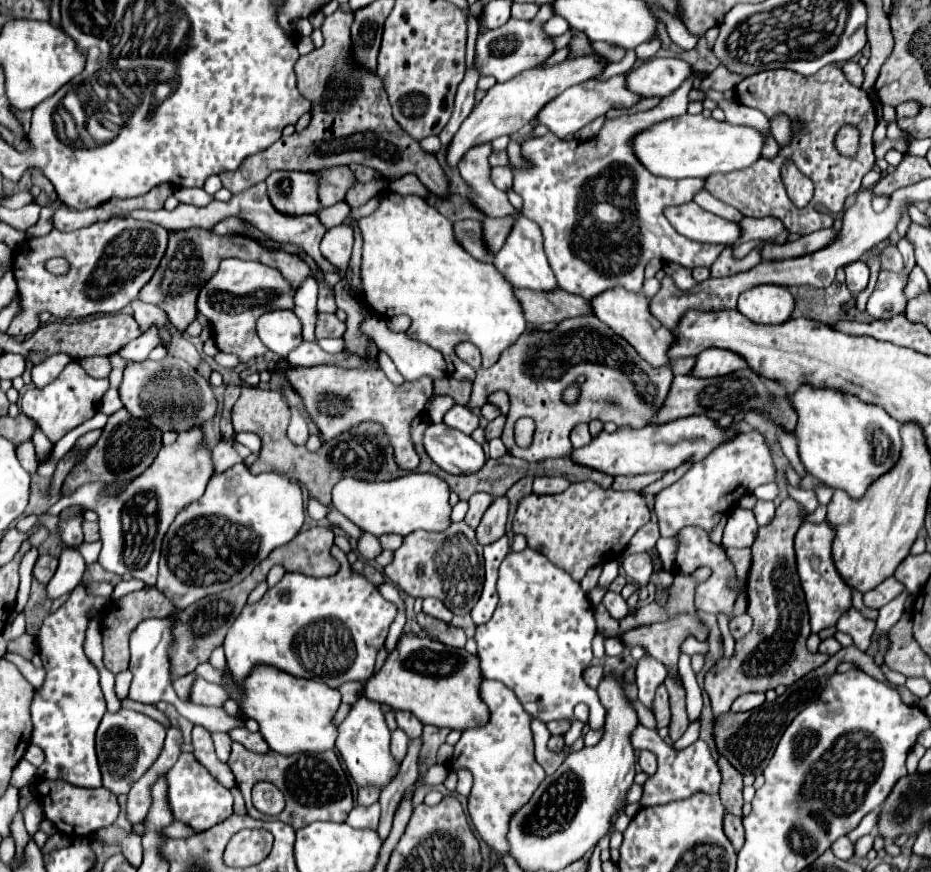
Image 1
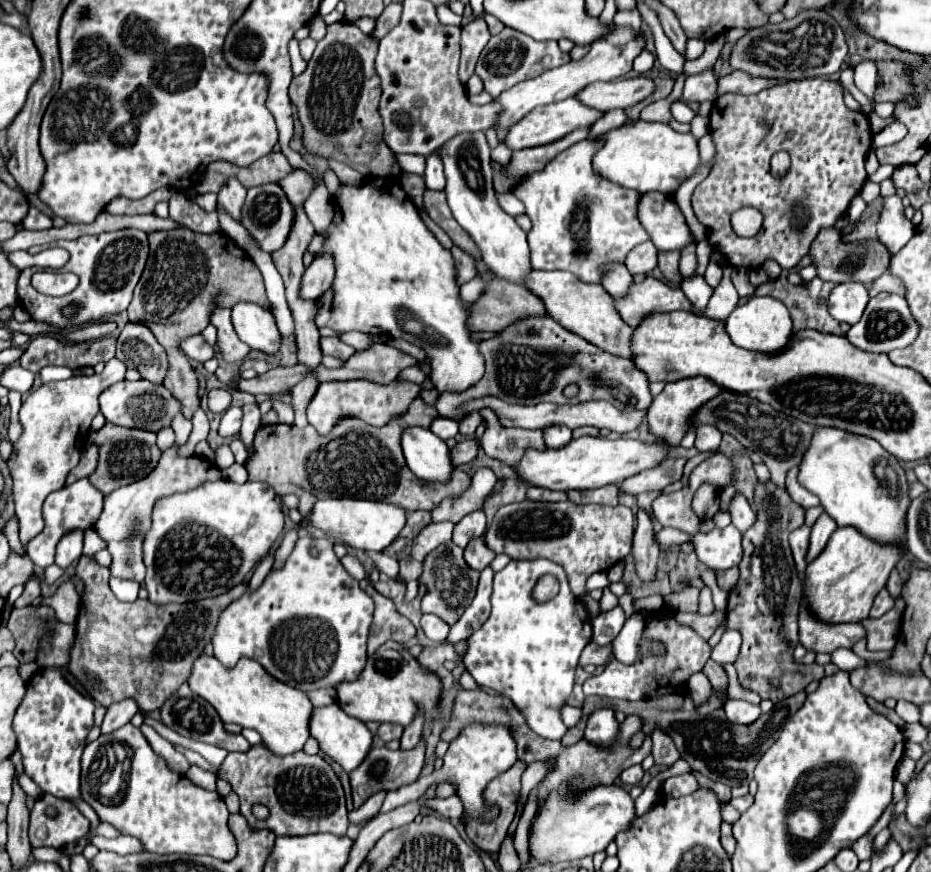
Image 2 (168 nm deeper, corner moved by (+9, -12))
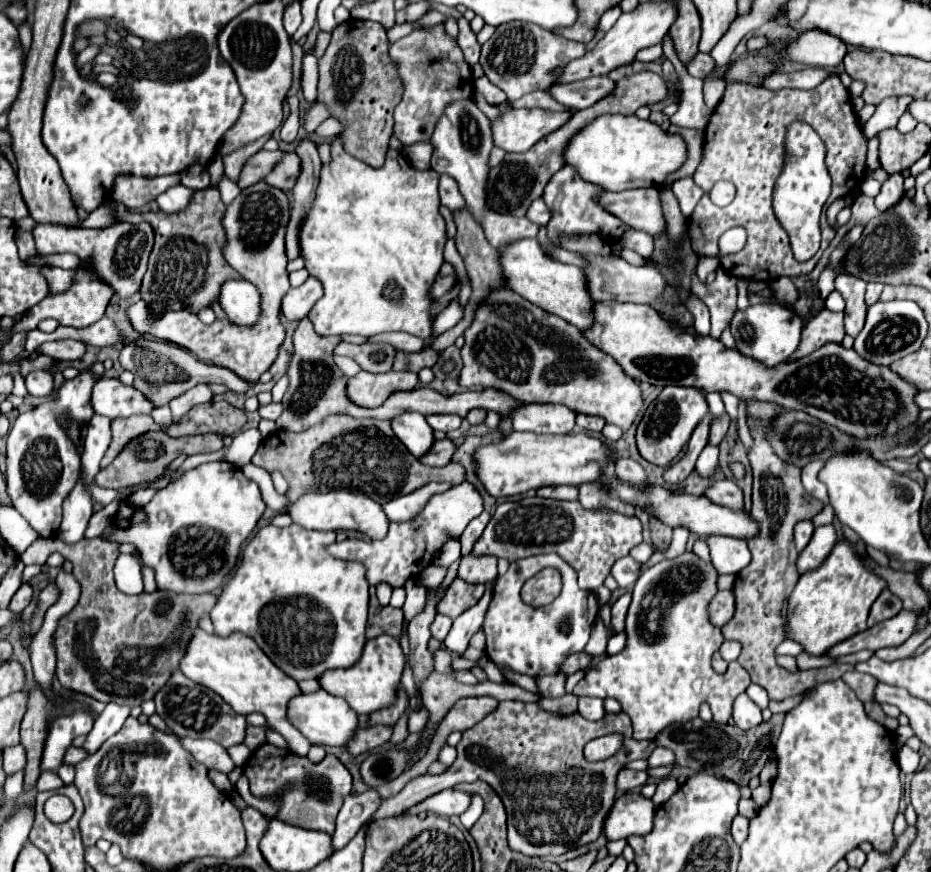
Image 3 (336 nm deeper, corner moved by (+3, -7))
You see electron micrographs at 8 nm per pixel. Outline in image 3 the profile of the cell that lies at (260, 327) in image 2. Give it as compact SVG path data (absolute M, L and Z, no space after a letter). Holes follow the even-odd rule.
M228 280L220 288L218 304L228 320L240 326L250 326L260 318L260 294L246 280Z

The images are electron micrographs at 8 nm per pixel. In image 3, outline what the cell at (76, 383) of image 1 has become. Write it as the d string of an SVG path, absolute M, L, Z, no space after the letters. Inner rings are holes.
M80 374L74 380L66 380L58 388L58 396L54 400L42 402L34 410L20 414L8 432L6 492L14 510L24 516L24 520L36 530L40 538L50 538L60 528L62 502L80 476L80 456L76 454L74 444L66 438L64 430L58 426L56 414L66 412L80 422L88 422L94 414L90 406L90 392L94 382L96 380L90 374Z

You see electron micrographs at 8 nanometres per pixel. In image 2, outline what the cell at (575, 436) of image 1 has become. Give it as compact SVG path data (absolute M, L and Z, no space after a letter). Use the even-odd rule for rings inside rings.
M558 425L556 427L546 427L544 437L546 437L546 447L550 447L550 449L566 447L566 443L572 441L572 429L558 427Z

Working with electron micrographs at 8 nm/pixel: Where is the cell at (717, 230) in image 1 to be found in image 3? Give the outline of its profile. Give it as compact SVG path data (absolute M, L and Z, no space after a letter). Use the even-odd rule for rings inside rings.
M658 188L648 190L624 190L624 192L600 192L600 206L620 218L624 224L648 234L662 232L666 226Z

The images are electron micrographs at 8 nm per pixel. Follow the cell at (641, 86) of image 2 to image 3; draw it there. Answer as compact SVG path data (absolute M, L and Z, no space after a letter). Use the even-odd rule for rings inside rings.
M592 76L580 82L566 82L564 86L550 86L548 94L574 110L588 108L608 96L614 90L614 82L608 76Z

